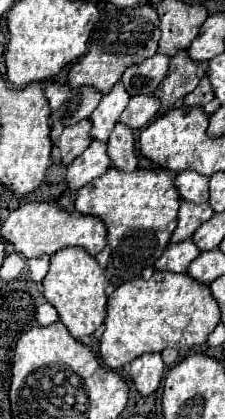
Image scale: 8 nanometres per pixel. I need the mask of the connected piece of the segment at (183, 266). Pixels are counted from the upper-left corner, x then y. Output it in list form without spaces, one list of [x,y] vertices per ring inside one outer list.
[[[185,239],[179,243],[169,243],[163,251],[163,255],[155,261],[155,269],[159,271],[173,271],[181,273],[187,271],[189,263],[201,253],[201,249],[195,245],[193,239]]]

